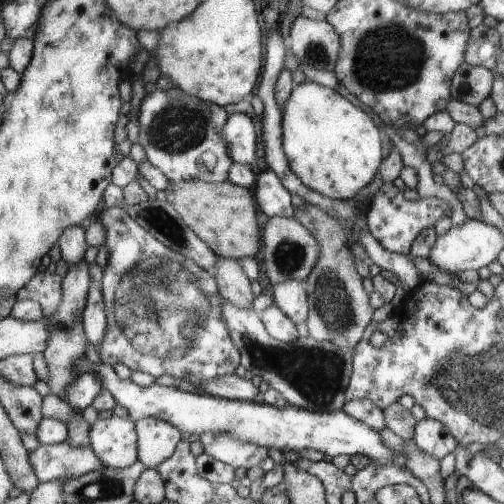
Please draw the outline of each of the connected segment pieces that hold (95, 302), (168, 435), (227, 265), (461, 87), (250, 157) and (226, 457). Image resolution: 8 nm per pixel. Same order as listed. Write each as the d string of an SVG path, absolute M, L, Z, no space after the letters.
M89 287L87 306L83 312L82 324L88 342L94 344L95 347L99 347L100 342L104 340L108 320L103 292L98 290L98 288Z
M152 417L135 421L135 428L138 430L138 457L147 469L155 469L168 460L183 435L175 426Z
M216 258L215 280L218 282L220 296L236 308L252 310L254 294L252 282L244 273L244 268L236 259Z
M462 63L452 78L451 98L478 107L490 96L494 77L494 71Z
M232 113L227 124L224 124L223 139L234 163L248 165L256 160L258 134L252 118L248 118L246 114Z
M206 432L199 438L204 453L216 460L220 460L236 468L260 466L261 462L269 457L268 449L256 446L249 442L242 442L238 438L230 438L230 434L222 432Z

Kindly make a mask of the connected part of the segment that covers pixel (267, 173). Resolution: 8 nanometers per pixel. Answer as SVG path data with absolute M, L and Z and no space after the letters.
M263 166L261 174L255 182L256 202L266 216L294 217L295 207L292 205L291 192L280 182L280 178L270 169Z

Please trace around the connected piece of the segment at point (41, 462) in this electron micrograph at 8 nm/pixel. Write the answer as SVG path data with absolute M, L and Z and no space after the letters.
M67 441L39 445L29 452L32 470L40 483L61 478L80 478L102 466L91 446L72 446Z

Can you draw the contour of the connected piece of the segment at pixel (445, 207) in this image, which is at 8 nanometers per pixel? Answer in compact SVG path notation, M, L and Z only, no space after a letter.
M386 182L380 187L380 190L375 192L366 211L367 230L372 233L372 236L380 242L380 246L384 250L391 253L403 254L406 256L410 252L412 242L416 240L416 236L434 226L438 220L451 216L452 206L441 198L432 197L417 197L416 202L410 202L402 196L402 192L396 190L393 182Z

